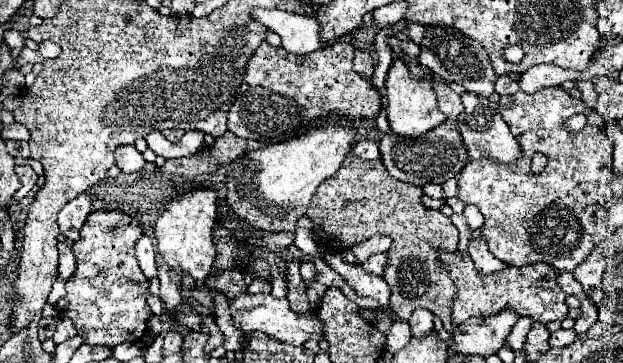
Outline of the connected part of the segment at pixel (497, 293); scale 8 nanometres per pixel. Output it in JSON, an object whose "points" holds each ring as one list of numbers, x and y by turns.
{"points":[[441,253,441,259,445,267,451,271,451,279,457,285,457,295,453,301,453,321,455,325,461,325,469,317,487,317,495,315,499,309,515,309,519,315,531,317,539,323,549,321,563,321,567,317,569,307,565,305,565,293,555,283,555,269,543,263,533,263,525,267,505,267,499,273,493,273,491,277,479,277,479,271,475,269,471,257,463,257,457,253]]}

